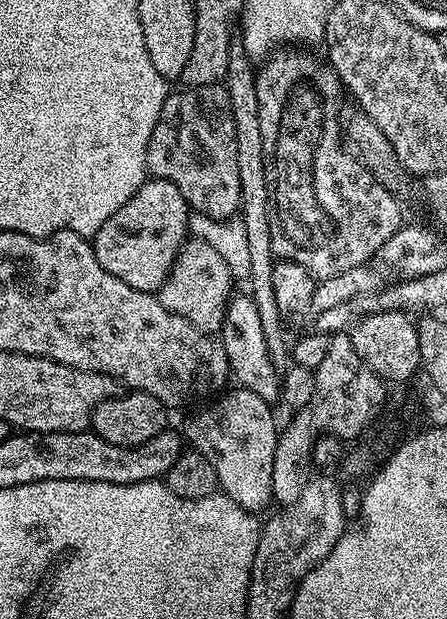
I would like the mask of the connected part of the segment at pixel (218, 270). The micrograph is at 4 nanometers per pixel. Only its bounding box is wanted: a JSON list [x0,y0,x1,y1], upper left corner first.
[157,236,233,336]

